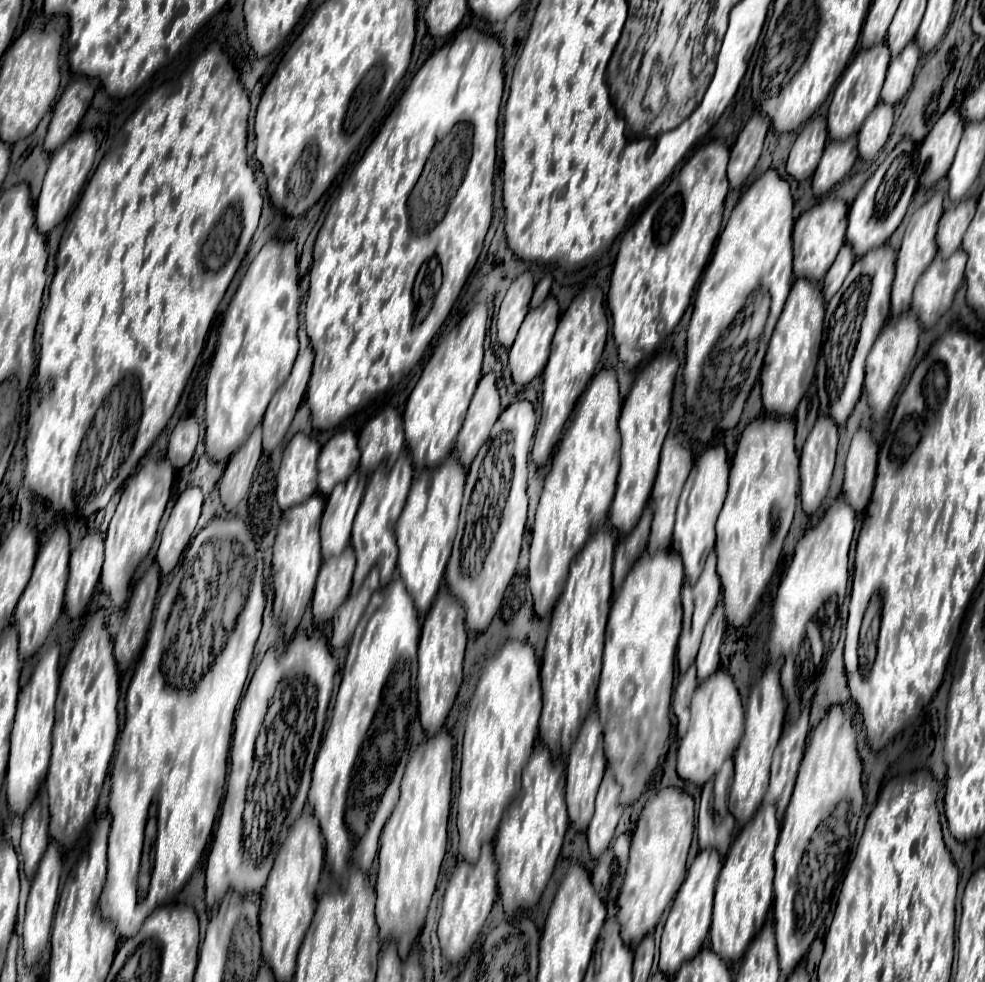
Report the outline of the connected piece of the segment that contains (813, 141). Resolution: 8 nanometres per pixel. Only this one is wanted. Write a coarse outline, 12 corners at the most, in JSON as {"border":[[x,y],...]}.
{"border":[[813,117],[797,133],[787,173],[813,177],[827,145],[827,123]]}

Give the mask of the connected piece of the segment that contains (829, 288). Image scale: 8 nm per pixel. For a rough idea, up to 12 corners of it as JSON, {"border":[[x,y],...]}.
{"border":[[849,243],[839,251],[823,281],[829,303],[855,263]]}

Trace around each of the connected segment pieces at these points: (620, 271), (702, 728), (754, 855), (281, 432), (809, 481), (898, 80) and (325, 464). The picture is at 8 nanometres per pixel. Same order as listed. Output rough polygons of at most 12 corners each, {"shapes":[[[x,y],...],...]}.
{"shapes":[[[701,147],[621,239],[607,303],[633,371],[711,257],[729,147]],[[725,669],[697,687],[677,751],[703,787],[741,741],[743,699]],[[763,803],[721,869],[711,949],[741,963],[773,903],[779,821]],[[305,329],[285,385],[273,395],[263,419],[263,449],[285,437],[313,369]],[[819,417],[801,453],[801,505],[817,513],[829,493],[837,425]],[[909,43],[891,59],[881,91],[883,103],[897,105],[911,89],[919,57]],[[341,431],[321,449],[317,487],[327,497],[359,467],[357,435]]]}

